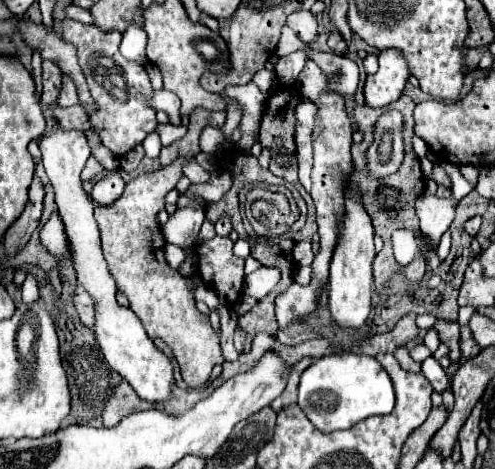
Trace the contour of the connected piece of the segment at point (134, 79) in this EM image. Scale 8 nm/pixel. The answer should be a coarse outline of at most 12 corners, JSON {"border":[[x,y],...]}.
{"border":[[61,21],[77,47],[101,143],[127,155],[157,125],[143,65],[121,33]]}

